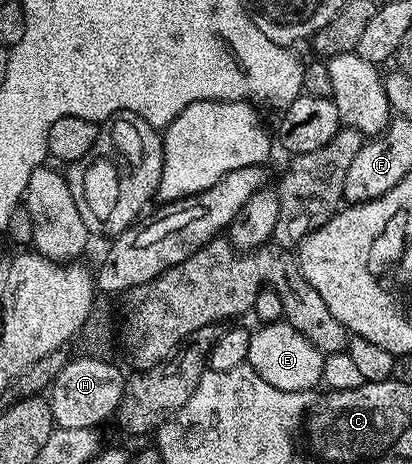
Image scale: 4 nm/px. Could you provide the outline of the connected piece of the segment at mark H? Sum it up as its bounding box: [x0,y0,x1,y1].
[48,358,126,430]

